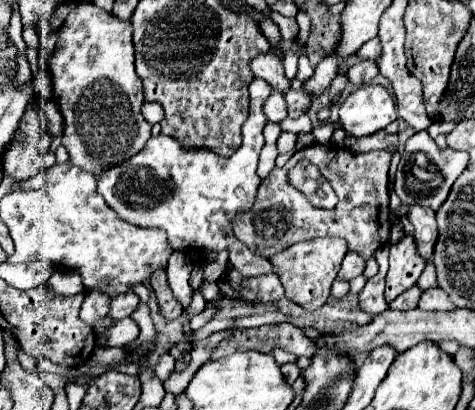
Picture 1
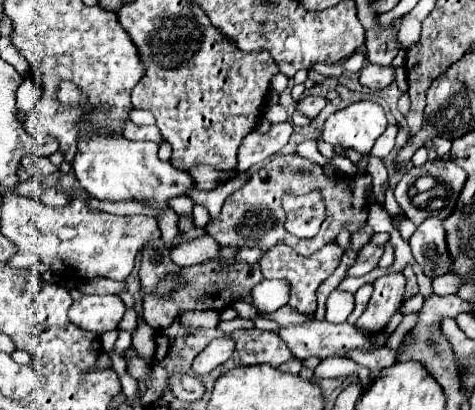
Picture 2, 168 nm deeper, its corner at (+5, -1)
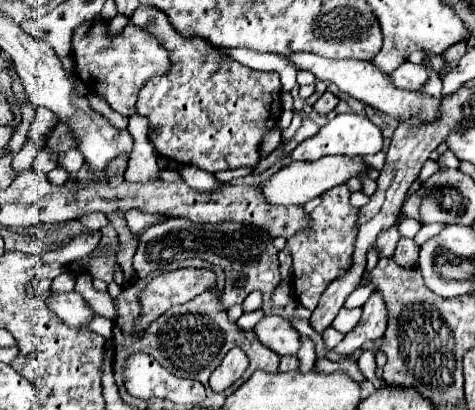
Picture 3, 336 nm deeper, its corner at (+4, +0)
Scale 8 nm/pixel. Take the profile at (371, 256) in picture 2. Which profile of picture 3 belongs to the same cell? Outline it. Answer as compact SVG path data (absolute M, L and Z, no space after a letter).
M392 226L388 232L380 234L378 240L376 240L376 252L378 252L378 258L392 258L398 240L400 240L400 234L398 234L396 226Z

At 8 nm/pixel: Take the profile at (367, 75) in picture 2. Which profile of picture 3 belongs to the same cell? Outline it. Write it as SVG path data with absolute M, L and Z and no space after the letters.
M404 62L392 74L388 74L388 78L400 90L418 90L428 80L428 74L426 74L424 66Z

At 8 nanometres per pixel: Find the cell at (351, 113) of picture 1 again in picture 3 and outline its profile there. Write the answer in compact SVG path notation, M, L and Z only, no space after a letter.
M348 112L348 114L338 114L326 126L322 126L318 130L318 134L314 134L312 138L298 144L296 150L292 152L292 158L306 162L306 160L320 160L322 156L330 156L330 154L338 154L338 152L376 154L376 152L382 150L382 146L384 146L382 130L376 124L372 124L366 116L358 116L358 114Z

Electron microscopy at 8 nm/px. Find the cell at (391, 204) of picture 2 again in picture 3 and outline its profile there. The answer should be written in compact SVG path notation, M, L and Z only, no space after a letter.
M404 216L404 218L400 218L398 220L398 232L400 232L400 236L406 236L406 238L414 238L416 236L416 232L420 230L420 222L418 220L414 220L414 218L410 218L410 216Z

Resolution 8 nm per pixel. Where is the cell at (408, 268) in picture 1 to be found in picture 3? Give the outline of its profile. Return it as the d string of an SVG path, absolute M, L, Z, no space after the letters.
M372 292L372 296L366 302L364 314L356 328L344 336L344 340L334 348L340 354L352 354L356 348L360 348L368 340L376 340L386 332L388 326L388 308L380 292Z

